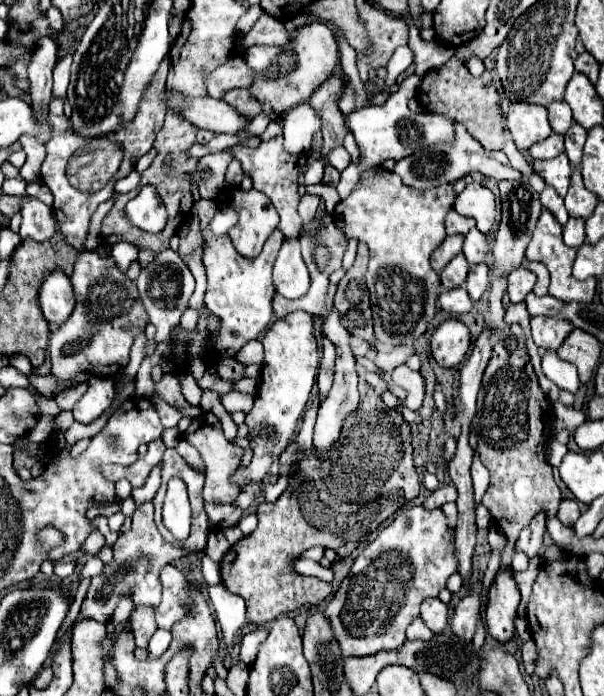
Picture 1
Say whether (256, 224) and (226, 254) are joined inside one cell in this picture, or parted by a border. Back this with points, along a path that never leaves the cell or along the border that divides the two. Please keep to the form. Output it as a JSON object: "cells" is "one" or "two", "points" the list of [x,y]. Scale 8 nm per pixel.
{"cells":"two","points":[[228,234],[233,246],[235,246],[235,250],[238,250],[241,256],[253,259],[261,254],[265,242],[278,229]]}

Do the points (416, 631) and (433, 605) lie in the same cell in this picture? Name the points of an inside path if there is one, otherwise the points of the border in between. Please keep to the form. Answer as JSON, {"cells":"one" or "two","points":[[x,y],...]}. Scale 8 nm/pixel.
{"cells":"two","points":[[420,617],[421,620],[423,620],[423,622],[436,635]]}

